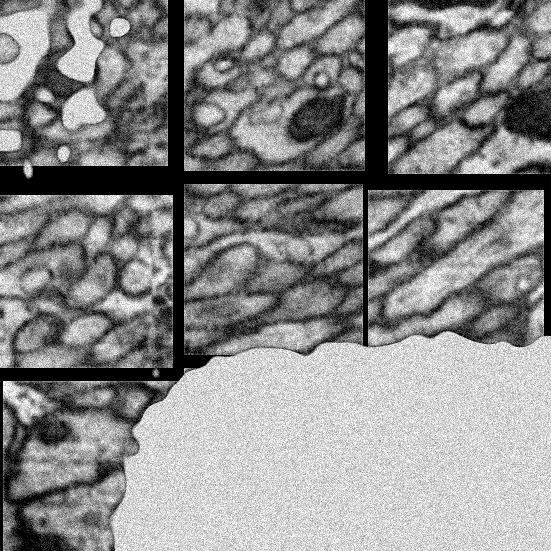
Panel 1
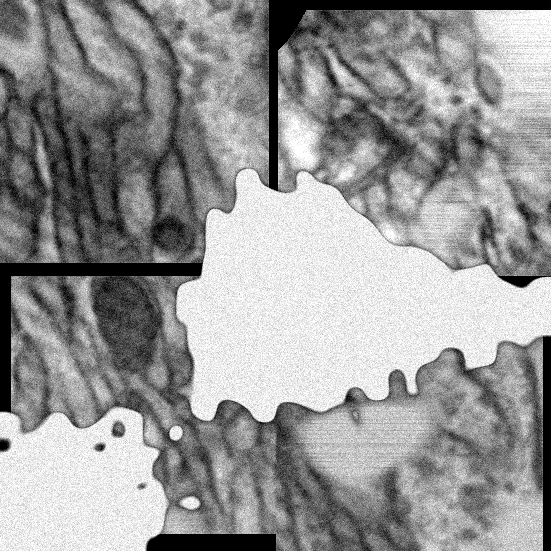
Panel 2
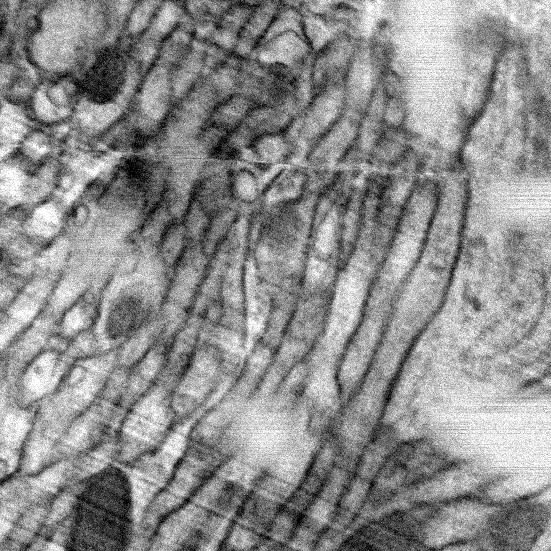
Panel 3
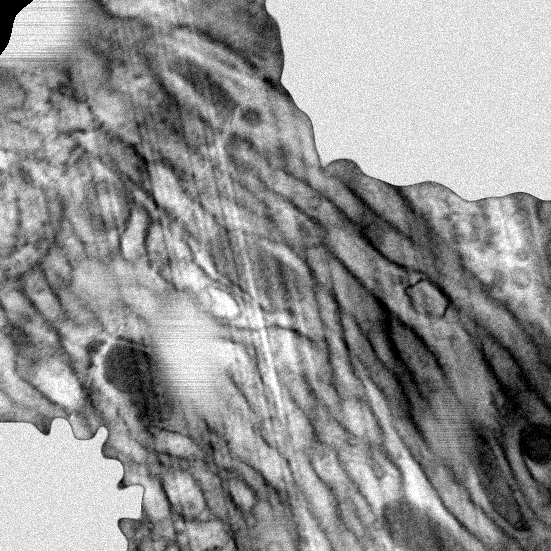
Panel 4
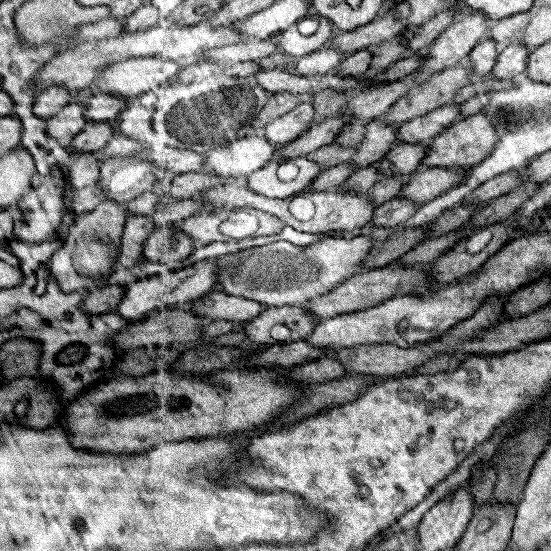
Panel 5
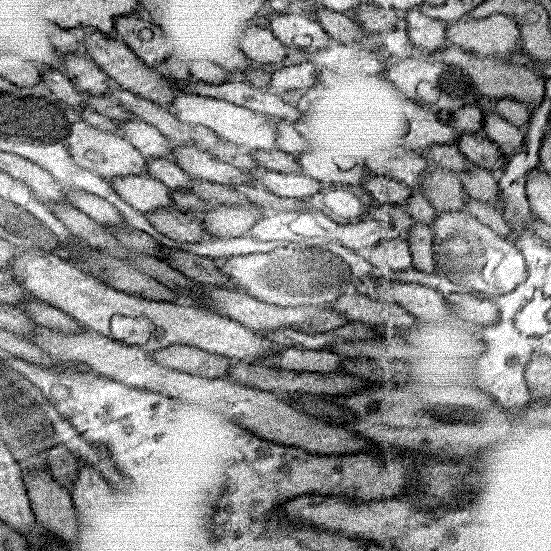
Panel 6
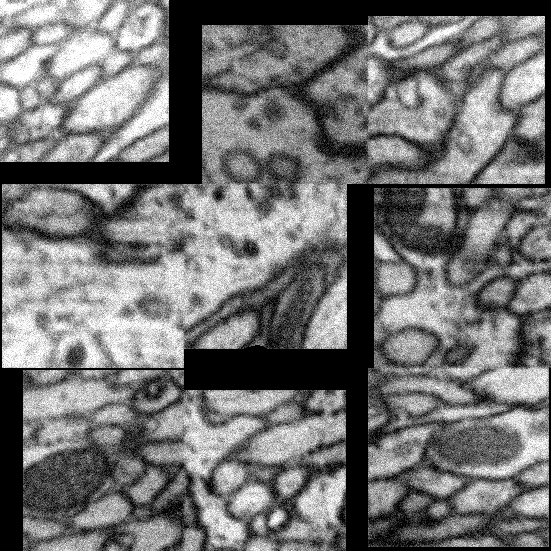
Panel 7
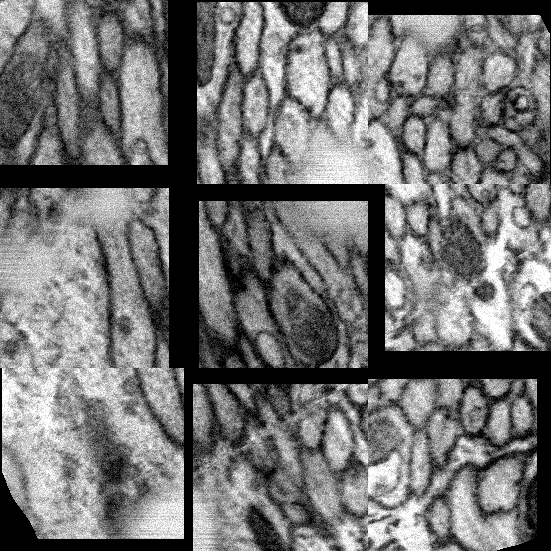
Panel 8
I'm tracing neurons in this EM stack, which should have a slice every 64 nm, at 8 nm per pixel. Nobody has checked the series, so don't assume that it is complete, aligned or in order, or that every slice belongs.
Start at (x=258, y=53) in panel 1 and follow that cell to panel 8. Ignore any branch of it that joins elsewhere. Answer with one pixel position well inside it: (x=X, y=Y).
(x=465, y=167)

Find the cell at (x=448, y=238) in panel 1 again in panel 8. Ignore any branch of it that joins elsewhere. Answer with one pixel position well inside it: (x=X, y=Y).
(x=249, y=31)

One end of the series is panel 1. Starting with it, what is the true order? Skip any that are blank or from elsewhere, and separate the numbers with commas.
1, 3, 8, 6, 4, 5, 2, 7

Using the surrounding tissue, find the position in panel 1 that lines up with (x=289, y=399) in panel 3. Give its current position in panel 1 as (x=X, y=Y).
(x=389, y=304)

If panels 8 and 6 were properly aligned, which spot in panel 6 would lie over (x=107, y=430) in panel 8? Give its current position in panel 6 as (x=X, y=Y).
(x=332, y=507)

